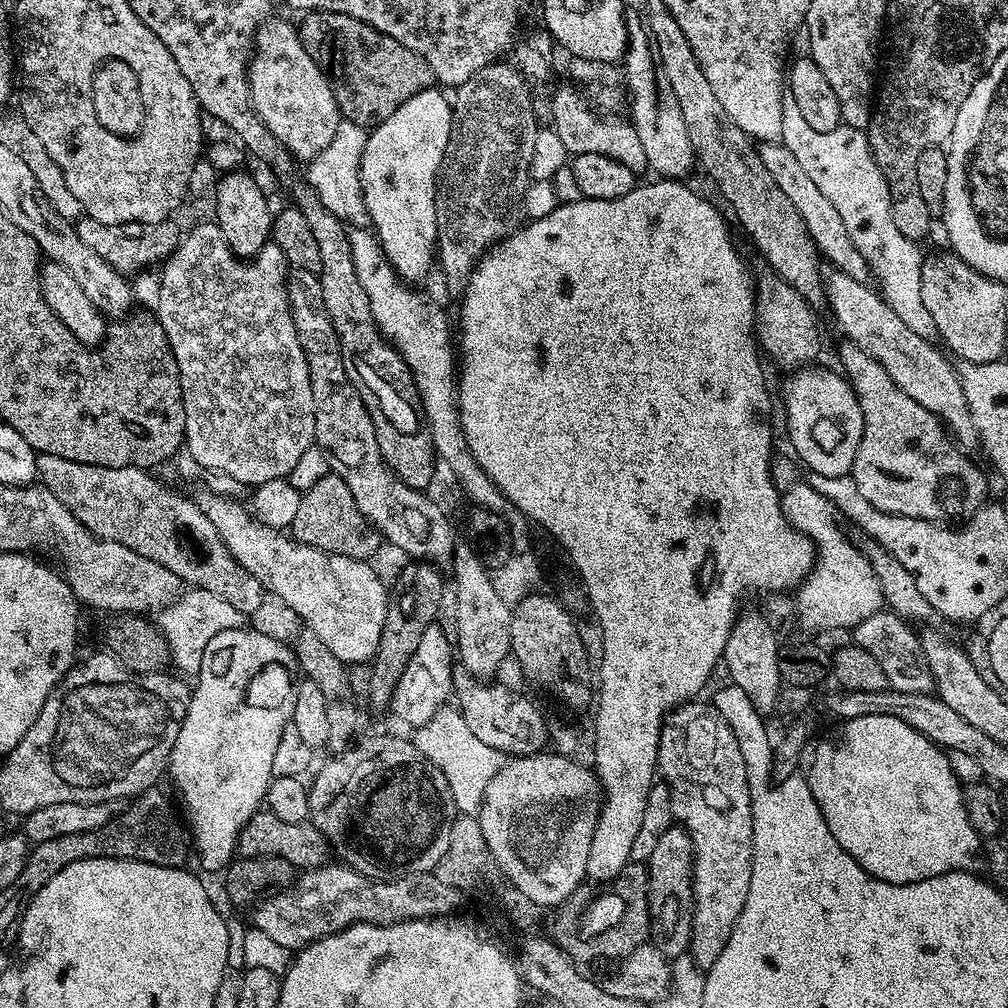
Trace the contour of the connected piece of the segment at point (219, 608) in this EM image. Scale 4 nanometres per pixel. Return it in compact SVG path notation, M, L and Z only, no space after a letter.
M192 586L189 589L189 592L188 589L181 591L171 604L158 612L158 627L170 646L172 664L177 668L177 673L188 672L191 668L193 671L194 654L204 652L208 640L214 638L214 634L231 628L243 628L246 624L245 613L239 612L219 592L210 592L203 586Z

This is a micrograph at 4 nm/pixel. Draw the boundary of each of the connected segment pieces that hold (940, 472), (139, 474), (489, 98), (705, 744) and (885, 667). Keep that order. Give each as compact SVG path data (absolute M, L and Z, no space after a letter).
M844 342L840 348L840 364L843 375L860 399L864 419L862 442L858 442L858 454L854 454L850 475L871 505L890 515L944 522L948 520L947 516L969 518L986 504L989 499L988 480L983 470L968 457L971 455L963 447L954 443L948 429L933 412L926 410L926 406L918 406L910 394L903 392L892 381L883 366L870 358L870 354L863 352L857 344Z
M37 455L36 470L43 487L48 488L86 526L86 530L93 532L98 538L118 542L130 550L134 550L139 556L145 556L151 560L162 558L164 561L164 534L170 534L176 524L205 524L208 520L206 514L197 506L195 499L179 496L168 488L163 488L143 468L107 468L101 464L83 464L74 462L70 458L58 456Z
M504 62L486 65L470 82L462 82L462 86L455 89L450 142L436 174L438 268L444 271L448 288L455 294L463 293L480 257L493 244L505 240L521 227L523 198L530 183L529 164L538 131L536 116L531 112L532 96L524 76L511 63L500 63Z
M689 702L673 708L664 721L658 742L656 766L669 790L671 819L688 831L692 839L692 961L702 970L714 966L722 946L730 938L738 914L746 906L752 869L752 806L746 767L737 739L711 703Z
M881 610L870 614L856 627L851 629L851 639L866 654L871 654L878 666L886 673L889 687L900 693L929 693L933 689L932 675L928 664L924 660L924 653L920 651L920 639L917 631L908 620L891 610Z

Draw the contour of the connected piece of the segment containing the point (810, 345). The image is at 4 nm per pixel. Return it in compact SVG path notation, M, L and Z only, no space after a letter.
M775 274L759 277L755 285L756 324L758 344L776 364L787 370L799 370L811 365L820 352L820 328L816 325L817 313L804 297L798 295L784 279Z

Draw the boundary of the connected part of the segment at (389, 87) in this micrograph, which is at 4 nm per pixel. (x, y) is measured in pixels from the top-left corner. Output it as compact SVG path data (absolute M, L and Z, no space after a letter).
M312 10L305 16L308 17L304 20L304 28L302 24L299 29L305 48L320 54L325 40L340 55L340 72L344 77L340 80L340 88L338 84L338 108L347 123L378 125L390 118L406 98L414 98L414 94L433 87L432 71L423 58L402 46L402 42L374 30L374 26L337 12Z

